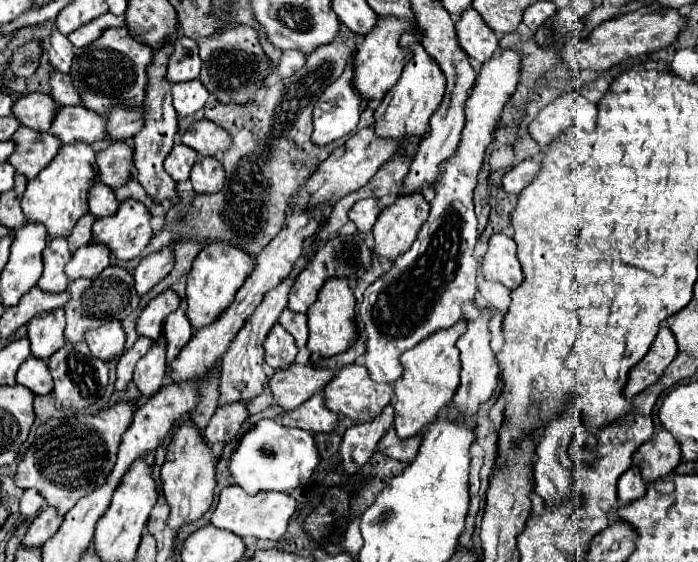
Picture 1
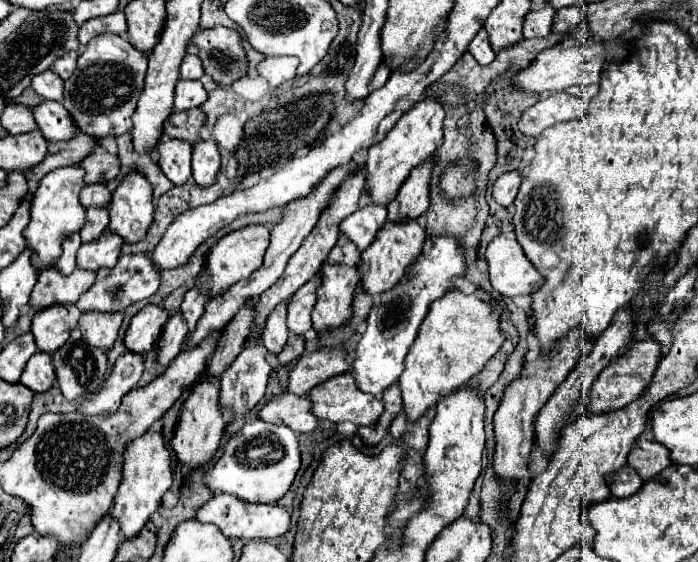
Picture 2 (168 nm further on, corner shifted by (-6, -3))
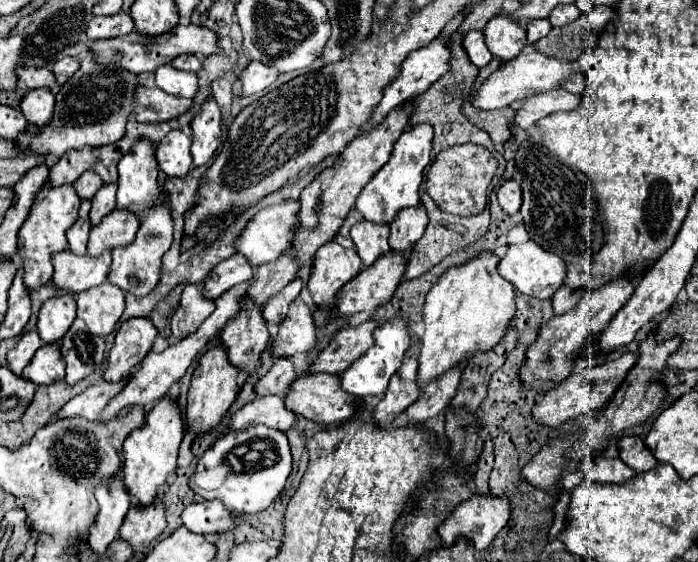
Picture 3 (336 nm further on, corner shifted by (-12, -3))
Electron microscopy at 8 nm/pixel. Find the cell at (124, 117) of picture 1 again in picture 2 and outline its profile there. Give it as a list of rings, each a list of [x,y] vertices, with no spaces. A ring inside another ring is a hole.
[[[80,133],[78,137],[74,137],[74,141],[68,141],[66,145],[54,145],[54,143],[50,143],[50,153],[46,155],[46,161],[42,161],[42,165],[38,165],[38,169],[34,169],[34,171],[30,169],[30,173],[24,173],[24,175],[26,175],[26,179],[30,175],[36,177],[36,179],[28,179],[30,183],[38,181],[38,179],[42,179],[46,173],[50,173],[54,169],[80,163],[98,145],[100,145],[100,141],[96,137],[92,137],[92,135],[86,135],[86,133]]]

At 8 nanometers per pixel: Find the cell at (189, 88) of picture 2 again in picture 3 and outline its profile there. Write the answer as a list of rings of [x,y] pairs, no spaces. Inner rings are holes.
[[[160,65],[154,71],[154,79],[156,85],[172,95],[180,95],[180,97],[188,97],[192,99],[198,93],[198,79],[194,73],[188,71],[178,71],[172,65]]]

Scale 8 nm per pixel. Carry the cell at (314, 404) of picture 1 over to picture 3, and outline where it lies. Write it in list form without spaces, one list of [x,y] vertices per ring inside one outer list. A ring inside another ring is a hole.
[[[268,395],[268,397],[256,397],[254,401],[238,409],[230,417],[226,433],[246,431],[248,427],[254,427],[254,425],[266,425],[272,429],[286,431],[294,423],[296,423],[296,415],[284,407],[284,397]]]

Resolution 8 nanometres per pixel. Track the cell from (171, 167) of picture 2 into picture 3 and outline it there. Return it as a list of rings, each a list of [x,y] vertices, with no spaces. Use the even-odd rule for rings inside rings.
[[[172,129],[156,147],[158,167],[168,177],[184,177],[192,169],[190,137],[180,129]]]

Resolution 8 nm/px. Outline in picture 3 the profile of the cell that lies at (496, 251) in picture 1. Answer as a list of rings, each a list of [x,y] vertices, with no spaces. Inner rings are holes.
[[[526,241],[522,245],[510,245],[508,253],[502,257],[498,265],[498,271],[504,279],[508,279],[516,287],[516,291],[536,297],[536,299],[550,299],[562,287],[564,277],[566,277],[564,261],[556,257],[556,253],[542,249],[534,241]]]

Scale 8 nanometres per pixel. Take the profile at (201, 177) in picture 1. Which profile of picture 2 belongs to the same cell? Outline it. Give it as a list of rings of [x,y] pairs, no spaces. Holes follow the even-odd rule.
[[[200,141],[200,145],[194,145],[192,151],[192,177],[196,185],[210,187],[216,183],[220,171],[220,153],[216,147],[216,141]]]

